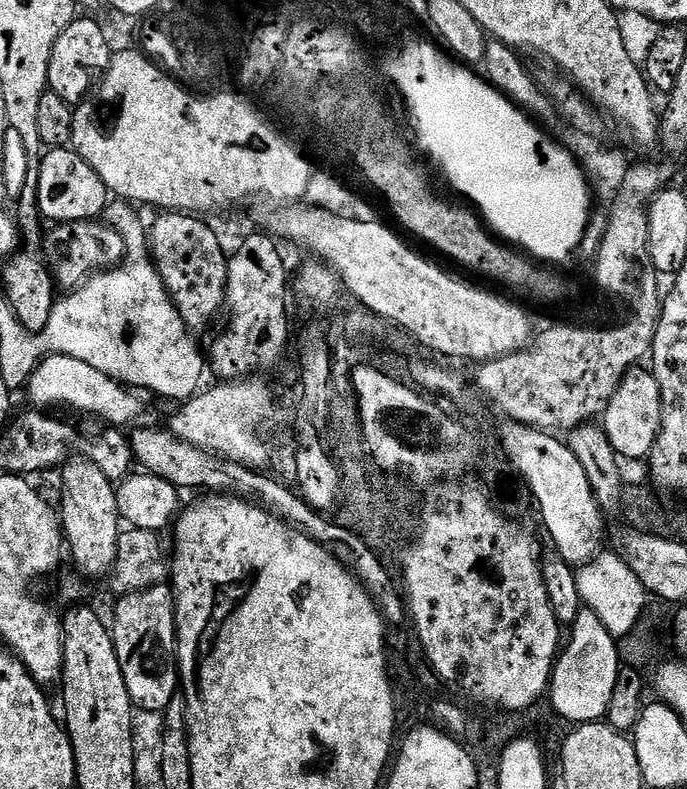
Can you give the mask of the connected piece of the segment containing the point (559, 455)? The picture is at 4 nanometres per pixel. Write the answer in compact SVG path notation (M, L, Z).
M521 422L508 423L512 424L499 429L503 455L512 459L517 469L512 468L532 491L532 499L539 511L539 523L545 533L548 531L551 547L572 564L589 561L600 540L602 513L578 458L566 444L556 441L553 433L540 432Z

